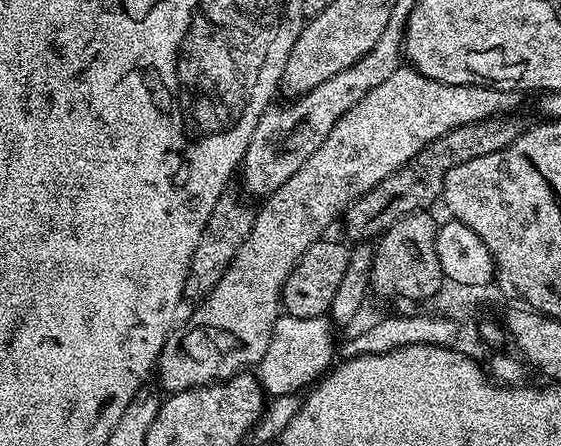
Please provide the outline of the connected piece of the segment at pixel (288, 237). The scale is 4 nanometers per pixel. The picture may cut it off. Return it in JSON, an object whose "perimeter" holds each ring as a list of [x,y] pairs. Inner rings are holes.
{"perimeter":[[[402,64],[398,70],[391,72],[389,79],[383,80],[383,84],[378,84],[376,88],[371,88],[371,92],[367,92],[367,96],[363,96],[363,100],[359,100],[359,104],[352,106],[337,121],[335,128],[331,128],[327,140],[323,140],[323,144],[319,144],[319,148],[313,153],[311,160],[307,160],[307,164],[303,164],[303,168],[299,168],[299,172],[295,172],[295,176],[291,176],[291,180],[287,180],[287,184],[283,184],[274,194],[270,194],[267,200],[260,203],[261,211],[258,209],[254,213],[251,232],[247,236],[247,240],[243,240],[239,252],[235,252],[235,260],[231,260],[227,272],[223,272],[223,280],[219,280],[219,284],[215,284],[215,288],[209,291],[209,297],[204,299],[203,304],[198,305],[201,307],[182,324],[181,330],[180,326],[170,330],[155,367],[155,378],[161,381],[161,386],[165,389],[165,392],[178,394],[196,386],[207,386],[211,382],[226,382],[229,378],[256,367],[267,353],[268,345],[271,343],[272,329],[275,328],[276,320],[283,310],[281,305],[283,284],[287,280],[287,276],[291,276],[291,272],[299,264],[303,252],[307,252],[307,248],[311,248],[311,244],[322,241],[326,237],[325,229],[336,218],[338,221],[355,200],[359,200],[364,194],[371,192],[371,188],[375,188],[380,182],[387,180],[387,176],[391,176],[400,166],[410,162],[420,150],[427,148],[427,144],[431,144],[439,136],[443,136],[463,124],[475,124],[484,118],[495,118],[516,111],[515,108],[520,104],[521,98],[523,98],[523,94],[520,90],[501,90],[495,86],[456,86],[455,84],[440,83],[439,80],[429,79],[427,76],[420,74],[409,64]]]}

